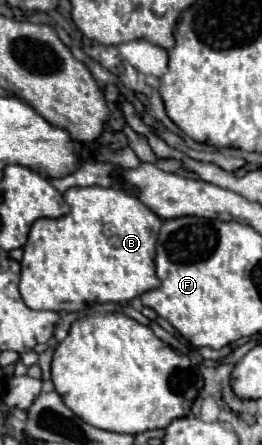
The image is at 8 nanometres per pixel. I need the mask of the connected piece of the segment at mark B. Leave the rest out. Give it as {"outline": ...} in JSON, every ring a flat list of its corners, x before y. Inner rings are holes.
{"outline":[[69,188,63,196,71,212,63,218,39,218,31,226,29,240,23,246,19,292,29,308,79,312,91,302,129,302,151,288,159,288,159,278,155,276,155,240,159,238,163,220,155,212,135,194,123,192,123,188]]}

